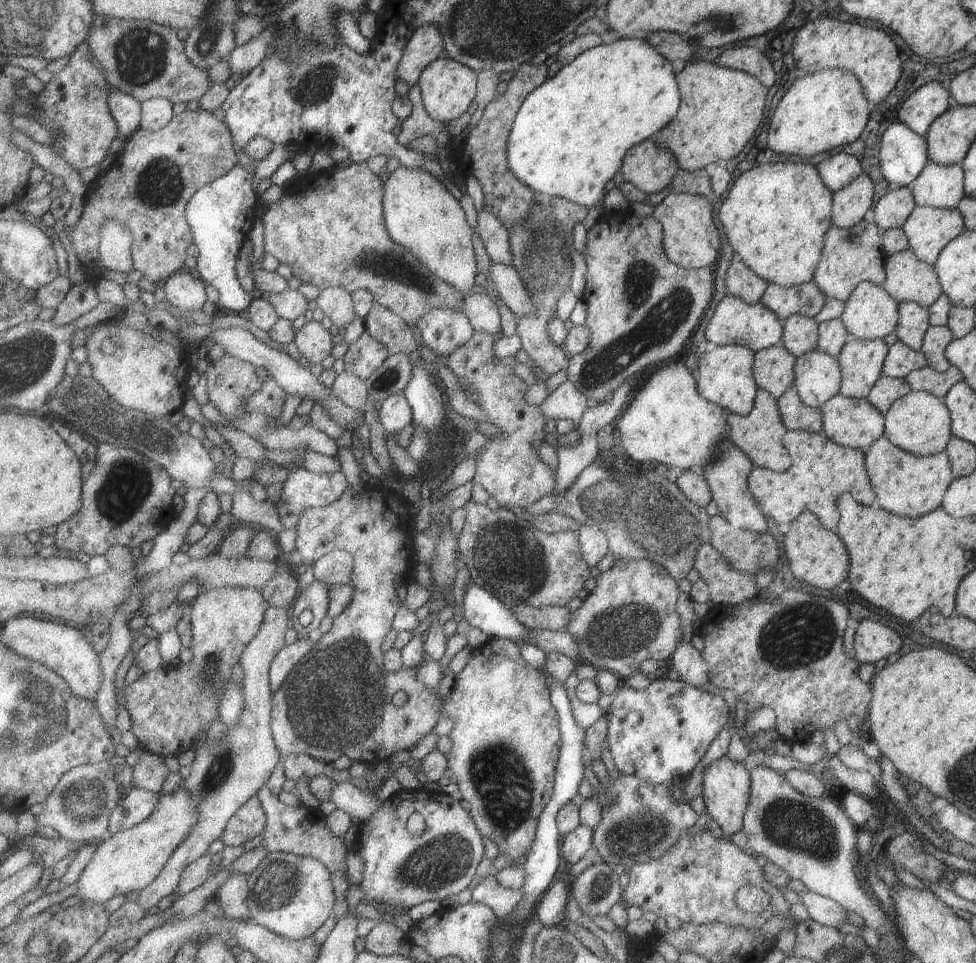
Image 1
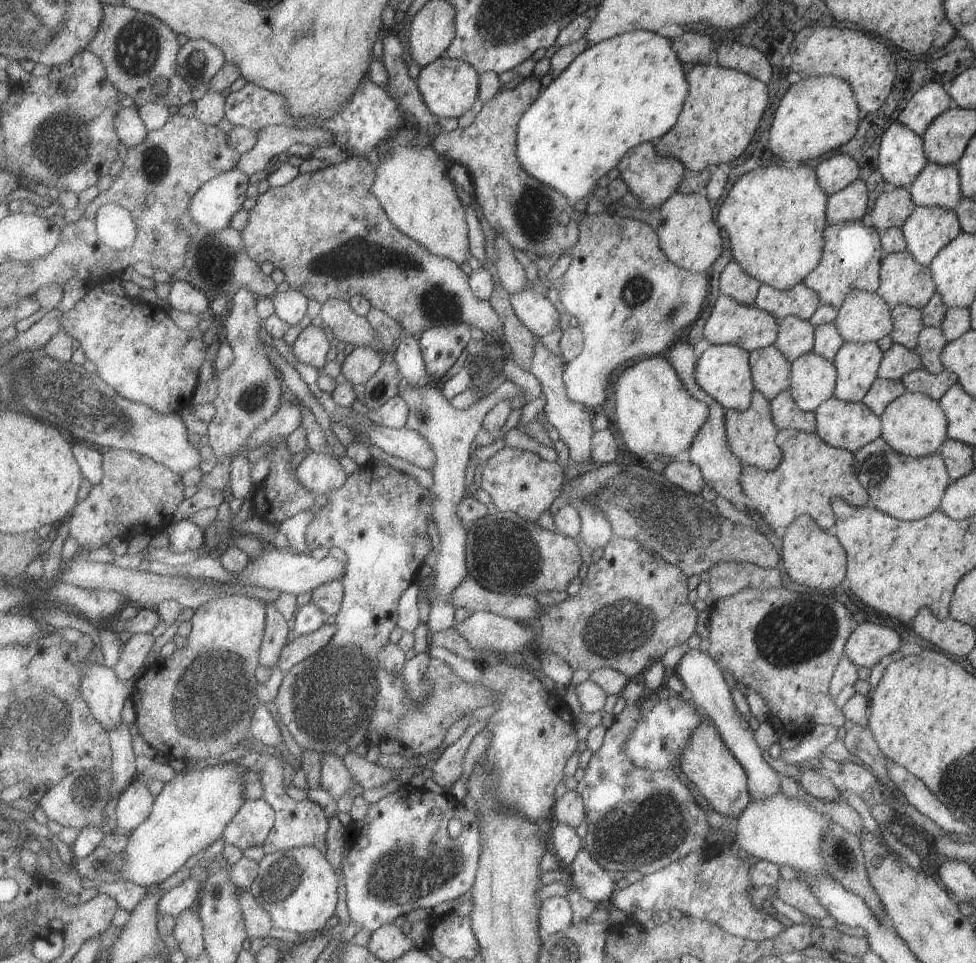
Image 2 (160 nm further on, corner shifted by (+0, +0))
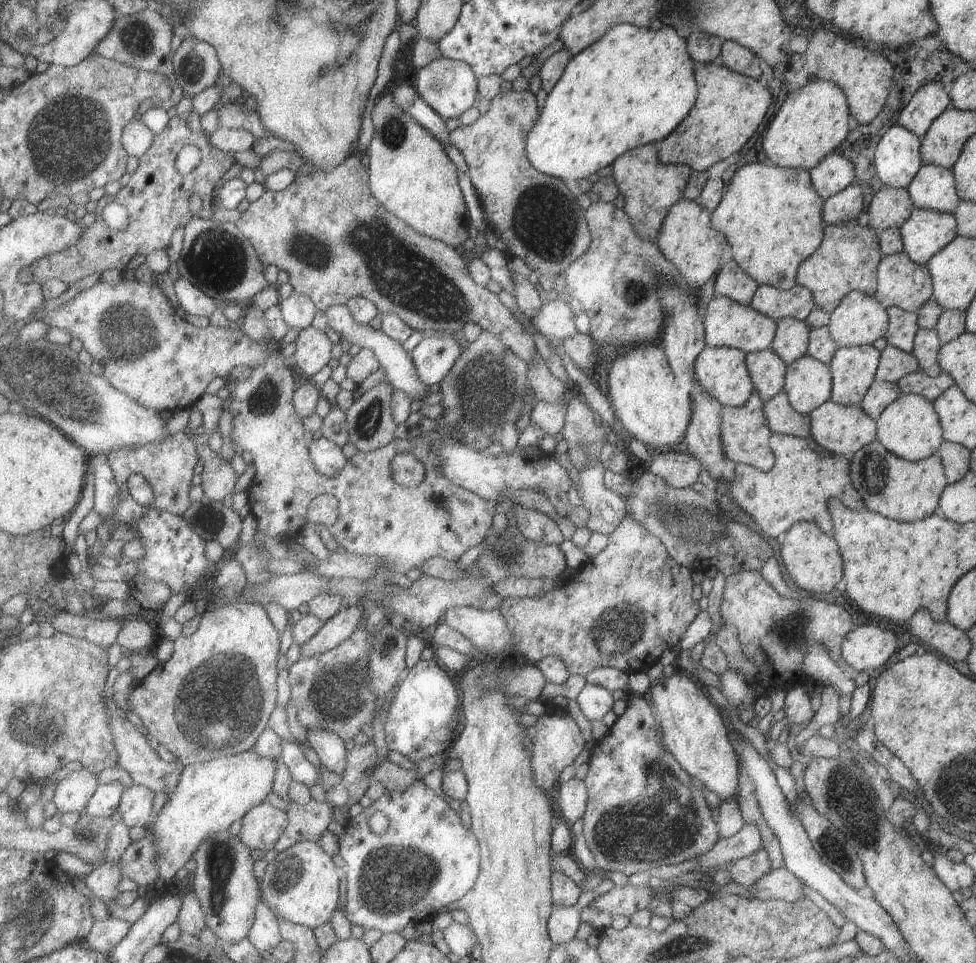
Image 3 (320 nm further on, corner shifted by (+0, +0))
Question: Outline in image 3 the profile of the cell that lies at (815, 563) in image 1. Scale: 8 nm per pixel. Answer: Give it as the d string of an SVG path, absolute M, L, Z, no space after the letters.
M809 521L794 522L784 535L779 556L794 584L807 592L829 592L842 578L842 558L835 539L821 532L815 523Z

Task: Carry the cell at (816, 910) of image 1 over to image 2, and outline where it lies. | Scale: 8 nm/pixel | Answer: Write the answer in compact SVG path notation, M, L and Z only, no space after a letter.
M779 878L774 884L774 896L781 899L781 902L793 906L807 917L822 919L829 916L828 910L819 904L813 896L809 885L799 879L783 880Z

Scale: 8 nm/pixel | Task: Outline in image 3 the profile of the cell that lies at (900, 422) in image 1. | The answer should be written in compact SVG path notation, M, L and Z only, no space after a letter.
M915 393L900 394L891 401L876 420L876 440L895 456L918 461L935 455L942 443L942 428L932 402Z

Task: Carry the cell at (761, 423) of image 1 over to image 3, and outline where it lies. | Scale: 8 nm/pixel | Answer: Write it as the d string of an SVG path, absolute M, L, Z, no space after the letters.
M757 391L749 395L749 398L738 407L722 405L719 409L720 433L719 440L723 449L723 454L736 463L751 465L757 470L765 472L774 465L774 454L768 444L768 438L772 435L767 421L763 414L763 402L759 398Z

